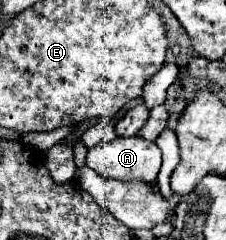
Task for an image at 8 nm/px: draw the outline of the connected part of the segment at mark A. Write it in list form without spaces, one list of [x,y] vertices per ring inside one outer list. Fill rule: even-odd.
[[[113,138],[109,142],[101,142],[87,152],[87,166],[97,170],[99,174],[115,180],[143,180],[155,182],[161,168],[161,150],[155,142],[145,138]]]

